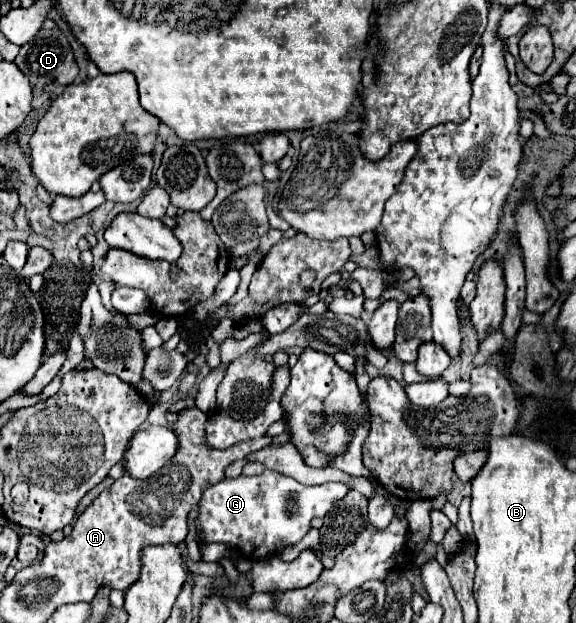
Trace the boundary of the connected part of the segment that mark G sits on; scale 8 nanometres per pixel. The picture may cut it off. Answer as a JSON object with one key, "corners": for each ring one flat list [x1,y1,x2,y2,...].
{"corners":[[266,469,256,477,236,477,224,479,214,487,208,487,200,499,200,515,196,521,196,533,208,543,226,543,238,549,246,559,258,561,270,557,286,547,302,541,308,533,312,519,324,517,336,501,348,493,344,483,324,483,324,485,302,485,296,479,282,475,278,471]]}

